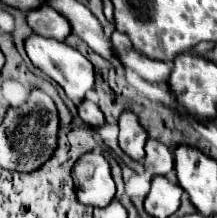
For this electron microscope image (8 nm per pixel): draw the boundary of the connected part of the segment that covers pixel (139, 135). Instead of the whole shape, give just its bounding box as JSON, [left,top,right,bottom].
[118,112,146,160]

